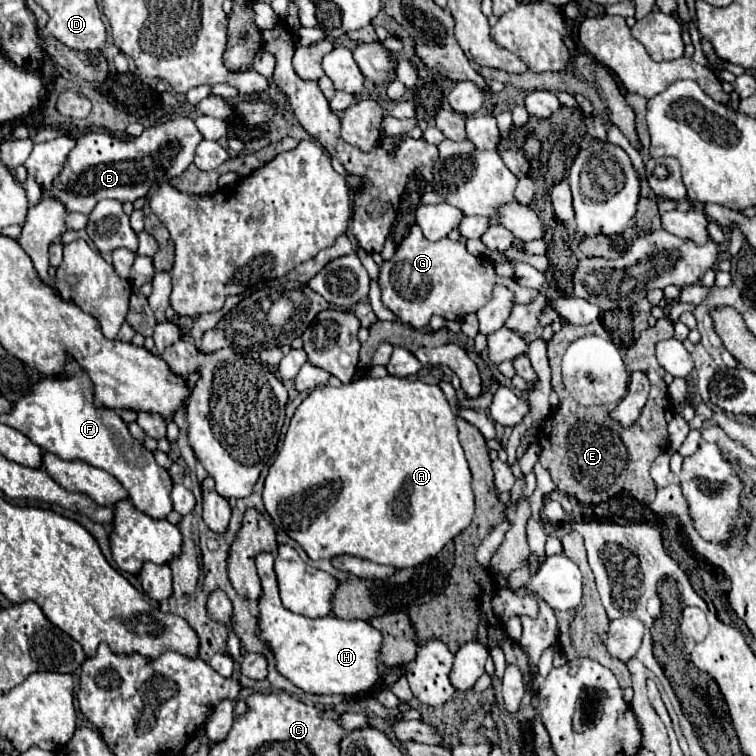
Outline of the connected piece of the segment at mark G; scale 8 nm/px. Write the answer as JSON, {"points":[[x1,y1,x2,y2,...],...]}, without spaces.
{"points":[[418,225,410,227,410,233,398,245,392,259,382,263,378,283,384,307,416,329,426,327,432,315,462,321,468,313,476,313,490,301,494,285,506,285,514,291,514,303,530,303,538,295,536,289,520,287,514,279,498,277,492,263,488,267,480,257,470,255,462,243,450,241,448,237,436,243,428,241]]}

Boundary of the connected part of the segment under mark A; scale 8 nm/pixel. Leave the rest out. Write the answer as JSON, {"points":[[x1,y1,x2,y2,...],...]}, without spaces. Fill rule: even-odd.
{"points":[[386,375,382,379,372,379,372,377,360,377,348,385,342,387,332,387,332,385,322,385,314,389,296,409,290,427,286,431,282,449,278,451,276,461,270,467,270,473,264,483,264,507,268,515,272,517,274,525,284,529,304,551,306,555,316,561,316,559,330,559,334,555,356,555,380,565,390,565,396,569,402,567,414,567,422,563,428,557,434,557,442,551,442,547,452,541,460,531,464,531,474,515,474,493,472,493,472,475,464,457,464,449,458,441,458,427,456,427,456,415,448,399,444,397,442,389,438,385,426,385,418,379,398,379,392,375],[328,485,334,489,328,499]]}

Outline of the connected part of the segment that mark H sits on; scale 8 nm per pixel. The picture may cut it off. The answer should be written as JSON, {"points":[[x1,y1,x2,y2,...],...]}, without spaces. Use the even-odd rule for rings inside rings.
{"points":[[256,555,256,569,262,581,256,631,258,637,274,653,276,671,280,675,284,675,302,691,316,695,356,695,370,689,378,681,378,649,382,643,380,631,376,631,368,621,362,619,344,621,336,615,310,619,304,615,296,615,282,607,274,575,274,555]]}

